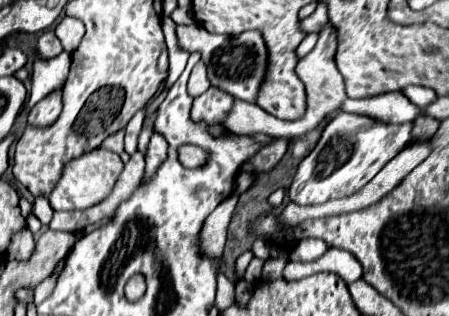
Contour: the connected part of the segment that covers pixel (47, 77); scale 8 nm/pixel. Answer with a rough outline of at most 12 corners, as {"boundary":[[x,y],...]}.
{"boundary":[[69,53],[43,61],[35,55],[29,111],[65,83]]}

